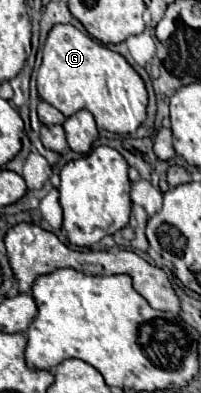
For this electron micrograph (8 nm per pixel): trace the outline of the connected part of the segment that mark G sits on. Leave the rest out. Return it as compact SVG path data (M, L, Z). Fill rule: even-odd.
M69 24L53 26L43 44L37 90L41 100L61 110L63 116L71 116L85 108L93 114L99 128L115 134L135 132L145 120L147 90L141 76L121 54L109 50Z

